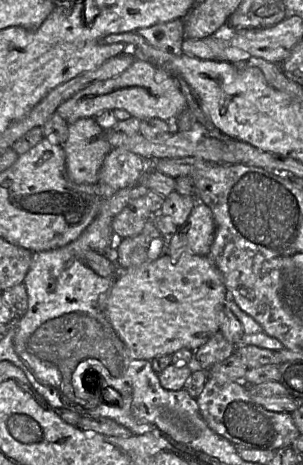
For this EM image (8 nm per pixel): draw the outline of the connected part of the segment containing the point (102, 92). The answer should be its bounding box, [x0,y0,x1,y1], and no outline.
[56,59,187,124]

